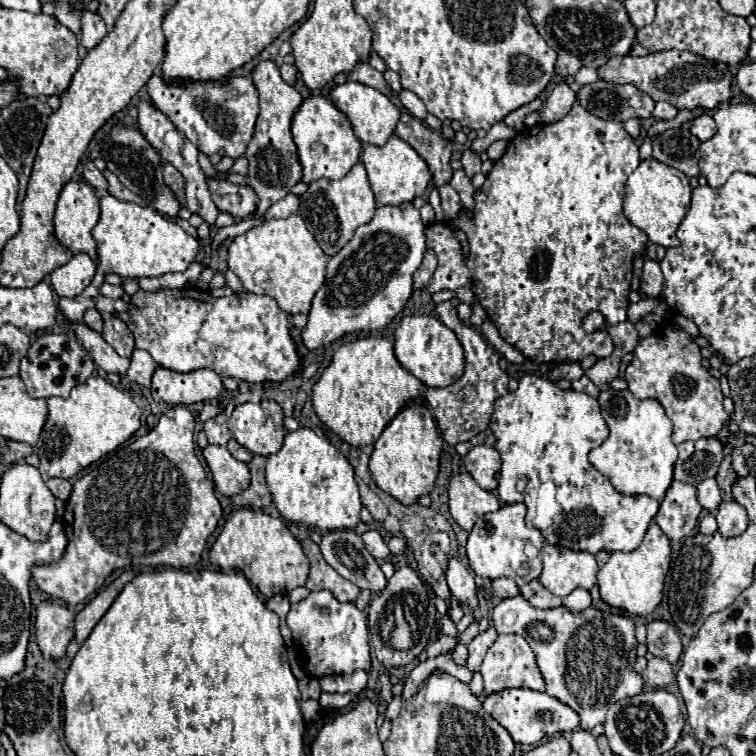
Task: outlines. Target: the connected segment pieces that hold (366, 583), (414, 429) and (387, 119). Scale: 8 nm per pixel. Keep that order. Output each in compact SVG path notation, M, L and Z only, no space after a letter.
M331 530L323 534L319 548L327 564L361 590L381 592L387 586L387 578L377 560L367 552L361 536L353 530Z
M409 402L399 414L385 426L383 434L375 442L375 450L369 460L369 468L377 486L395 496L403 504L413 504L419 496L433 490L435 478L439 474L443 440L439 436L437 424L431 416L431 410L425 402Z
M347 80L345 84L335 84L331 88L331 94L329 98L333 100L333 104L337 106L337 110L341 110L347 120L351 122L353 126L353 132L355 136L363 142L363 144L375 144L375 146L383 146L389 136L395 132L395 126L399 122L399 108L395 104L389 102L389 98L385 94L381 94L379 90L371 88L371 86L365 86L361 82L355 82L355 80Z

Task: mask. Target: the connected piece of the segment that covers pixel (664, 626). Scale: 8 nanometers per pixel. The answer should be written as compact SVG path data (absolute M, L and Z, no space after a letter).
M655 620L647 626L647 648L653 656L665 658L671 664L677 664L683 652L677 628L665 620Z

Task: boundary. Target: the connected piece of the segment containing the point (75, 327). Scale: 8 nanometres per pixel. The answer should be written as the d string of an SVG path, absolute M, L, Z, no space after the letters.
M69 322L69 328L75 332L75 336L81 340L85 350L93 356L95 364L103 368L105 372L115 372L123 376L129 368L129 360L121 358L105 340L99 332L87 328L83 322Z

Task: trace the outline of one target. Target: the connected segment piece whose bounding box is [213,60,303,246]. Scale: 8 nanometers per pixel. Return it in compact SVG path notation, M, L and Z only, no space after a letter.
M261 60L253 70L251 70L251 80L257 88L259 94L259 118L255 124L255 132L251 142L247 144L247 152L245 156L249 158L249 174L247 174L247 182L249 186L257 192L259 196L259 206L255 210L255 214L247 220L239 220L233 226L227 228L219 228L213 236L213 246L219 246L223 240L227 238L235 238L259 224L263 224L265 220L265 212L279 202L281 198L287 196L287 192L301 180L301 164L297 158L297 148L291 136L291 118L295 114L295 110L301 104L301 94L289 86L281 74L279 74L279 66L273 60Z

